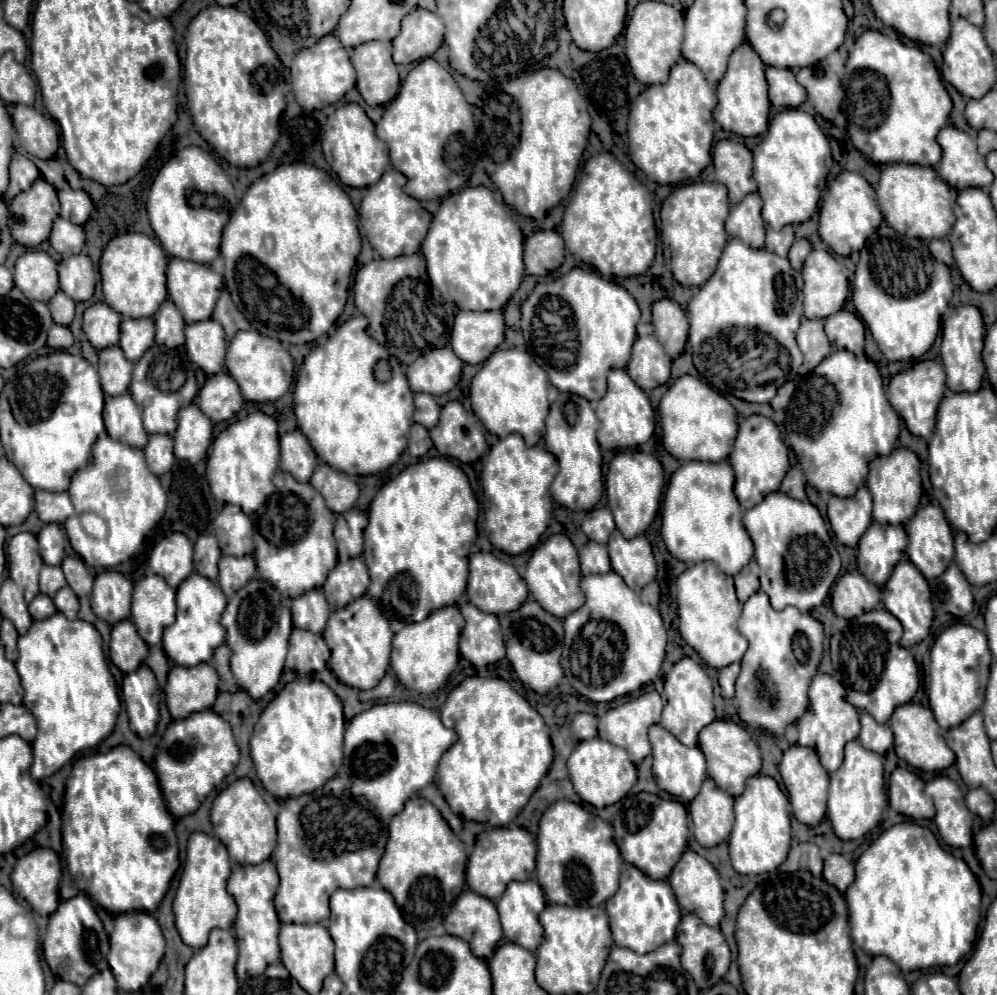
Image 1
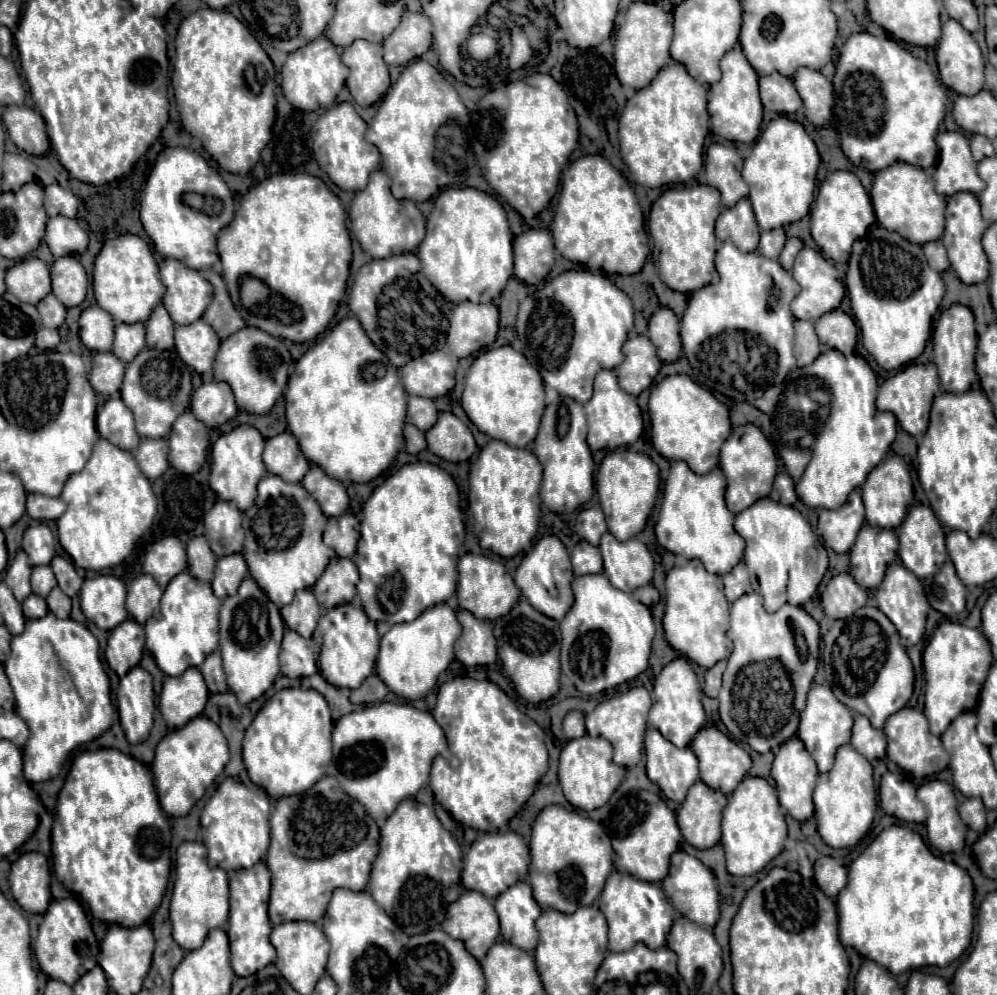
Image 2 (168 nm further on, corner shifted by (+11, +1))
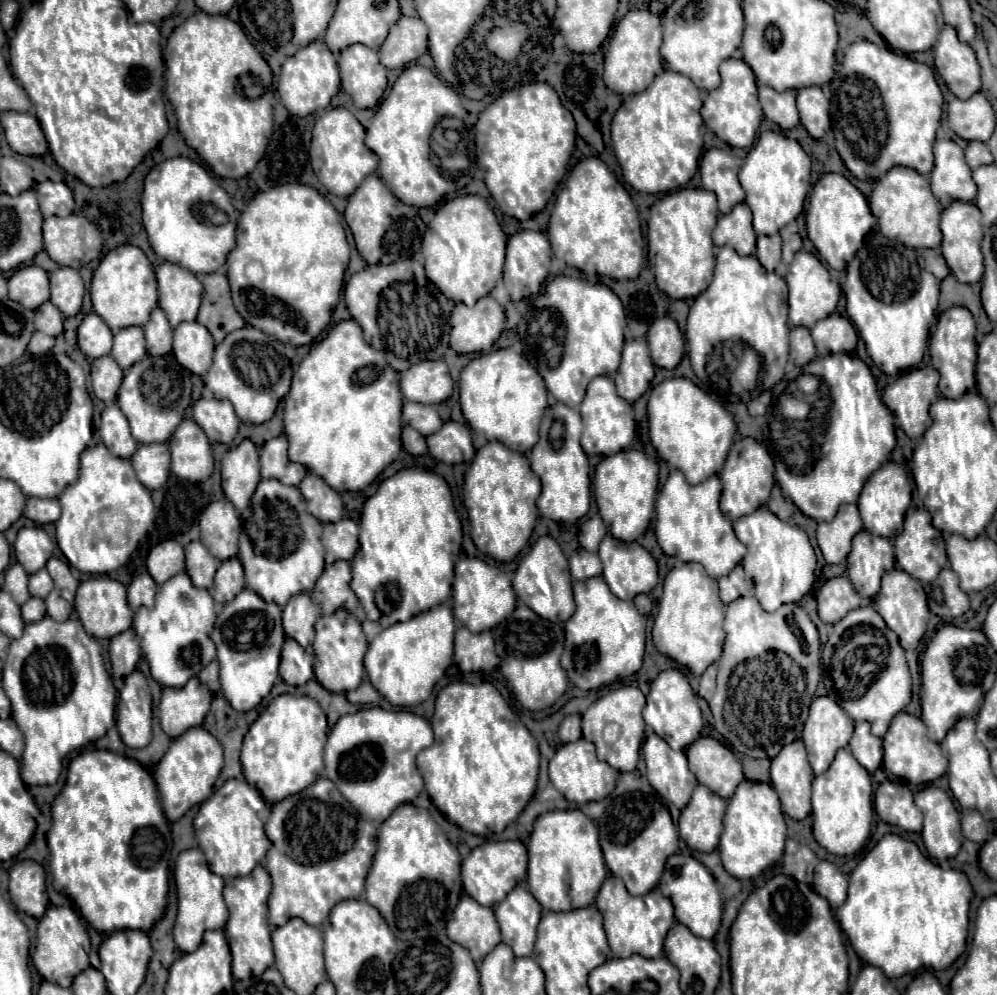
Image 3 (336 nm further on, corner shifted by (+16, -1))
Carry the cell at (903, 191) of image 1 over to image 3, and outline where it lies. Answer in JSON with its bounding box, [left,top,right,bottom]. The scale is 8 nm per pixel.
[868,167,942,249]

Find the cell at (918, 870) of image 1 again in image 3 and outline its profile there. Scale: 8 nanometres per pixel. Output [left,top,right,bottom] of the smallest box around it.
[836,835,972,979]

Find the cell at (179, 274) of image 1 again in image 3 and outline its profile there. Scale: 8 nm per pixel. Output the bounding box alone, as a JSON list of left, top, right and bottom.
[156,263,204,327]

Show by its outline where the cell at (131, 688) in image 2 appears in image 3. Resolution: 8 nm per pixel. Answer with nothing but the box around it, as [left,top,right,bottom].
[116,671,152,747]

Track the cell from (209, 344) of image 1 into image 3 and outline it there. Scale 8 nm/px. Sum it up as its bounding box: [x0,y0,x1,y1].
[174,321,216,377]

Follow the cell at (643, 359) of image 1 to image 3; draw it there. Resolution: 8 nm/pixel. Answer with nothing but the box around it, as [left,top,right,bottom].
[614,339,654,403]

